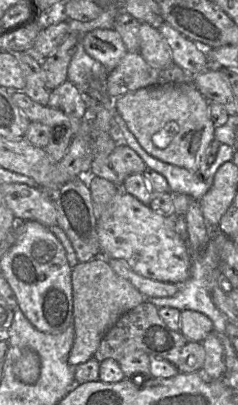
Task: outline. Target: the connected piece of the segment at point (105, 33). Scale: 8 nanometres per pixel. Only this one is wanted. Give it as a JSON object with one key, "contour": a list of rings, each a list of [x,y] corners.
{"contour":[[[94,29],[84,35],[82,43],[87,54],[100,62],[107,71],[113,70],[128,52],[121,36],[114,29]]]}

